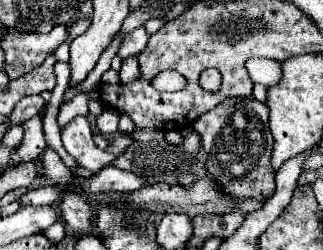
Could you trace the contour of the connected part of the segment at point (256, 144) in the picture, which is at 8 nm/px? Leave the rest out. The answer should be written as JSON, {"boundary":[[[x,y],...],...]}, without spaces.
{"boundary":[[[253,96],[225,98],[225,102],[219,102],[213,110],[193,122],[193,130],[201,136],[201,146],[207,154],[207,172],[235,198],[269,198],[275,190],[275,170],[271,166],[273,136],[269,132],[267,112],[267,106]]]}

